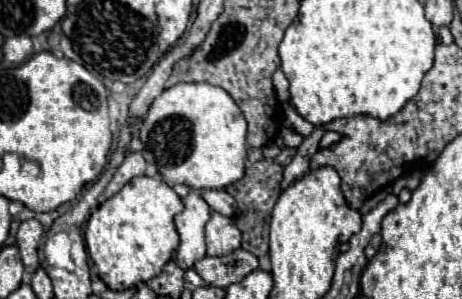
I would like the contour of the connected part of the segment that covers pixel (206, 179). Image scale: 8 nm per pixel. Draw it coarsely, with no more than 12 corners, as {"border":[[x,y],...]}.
{"border":[[166,88],[140,140],[170,186],[244,176],[246,120],[228,92]]}

